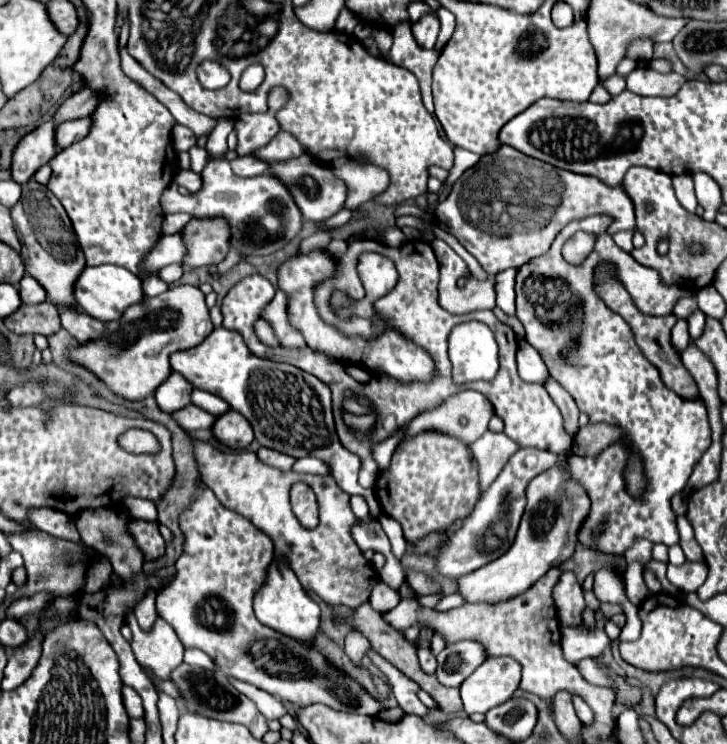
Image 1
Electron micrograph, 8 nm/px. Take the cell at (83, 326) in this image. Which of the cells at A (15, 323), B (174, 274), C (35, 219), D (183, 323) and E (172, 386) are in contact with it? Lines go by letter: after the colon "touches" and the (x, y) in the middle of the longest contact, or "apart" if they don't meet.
A: touches (58, 315)
B: apart
C: touches (66, 305)
D: touches (94, 338)
E: apart

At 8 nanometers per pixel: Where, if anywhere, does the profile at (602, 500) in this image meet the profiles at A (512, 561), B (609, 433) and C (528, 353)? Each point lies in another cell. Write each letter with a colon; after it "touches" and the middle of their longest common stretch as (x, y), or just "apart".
A: touches (584, 491)
B: touches (605, 447)
C: touches (538, 353)

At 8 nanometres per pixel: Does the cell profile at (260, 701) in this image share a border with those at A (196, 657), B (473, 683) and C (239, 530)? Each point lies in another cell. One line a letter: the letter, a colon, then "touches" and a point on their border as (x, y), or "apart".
A: apart
B: apart
C: touches (257, 687)

